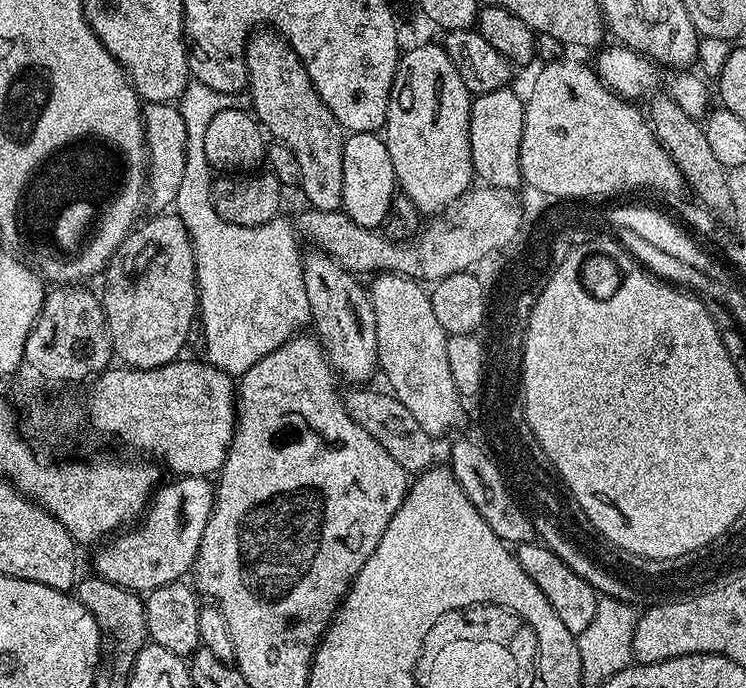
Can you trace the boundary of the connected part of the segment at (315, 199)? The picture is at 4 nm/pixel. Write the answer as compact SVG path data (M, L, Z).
M256 30L244 45L244 70L248 74L246 96L252 99L250 108L256 120L273 141L285 144L298 158L299 191L304 191L311 207L337 211L342 205L342 150L346 133L334 114L330 114L326 102L322 102L306 66L279 32Z

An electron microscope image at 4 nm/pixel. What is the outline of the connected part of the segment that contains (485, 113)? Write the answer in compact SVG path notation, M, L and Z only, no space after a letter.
M505 86L493 92L481 92L472 101L470 110L470 154L472 171L490 188L516 190L521 187L520 147L524 125L522 96Z

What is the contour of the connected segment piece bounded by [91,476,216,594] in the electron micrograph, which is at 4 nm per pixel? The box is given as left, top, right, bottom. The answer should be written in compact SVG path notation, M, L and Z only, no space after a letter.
M181 476L172 478L169 484L161 483L153 492L139 523L113 535L95 549L91 571L119 588L137 594L147 594L167 584L183 581L187 577L184 575L193 571L196 550L202 542L206 522L215 509L216 490L207 476Z

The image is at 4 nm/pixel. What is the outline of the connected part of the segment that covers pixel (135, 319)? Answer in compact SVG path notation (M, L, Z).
M156 214L151 218L153 220L137 223L129 231L102 273L104 320L108 323L108 337L115 359L121 365L140 370L166 366L177 359L183 353L180 351L192 332L192 324L194 328L198 320L196 259L190 234L175 214Z

